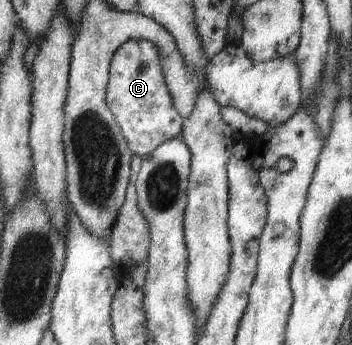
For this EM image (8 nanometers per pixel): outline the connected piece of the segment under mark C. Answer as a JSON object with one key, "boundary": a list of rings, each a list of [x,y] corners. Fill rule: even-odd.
{"boundary":[[[145,39],[127,41],[110,66],[107,102],[117,117],[134,156],[145,158],[158,146],[182,136],[185,119],[174,107],[174,98],[166,83],[159,49]]]}

